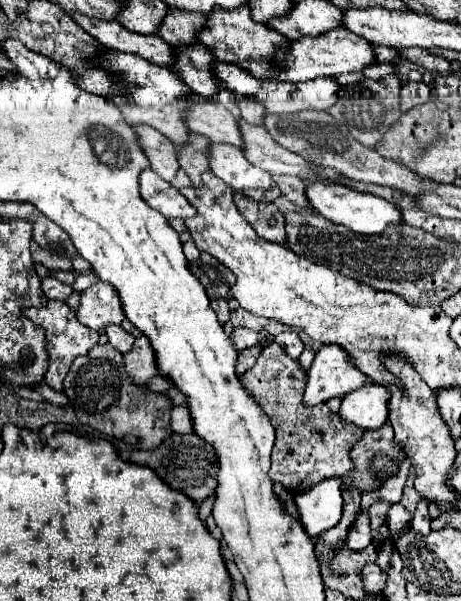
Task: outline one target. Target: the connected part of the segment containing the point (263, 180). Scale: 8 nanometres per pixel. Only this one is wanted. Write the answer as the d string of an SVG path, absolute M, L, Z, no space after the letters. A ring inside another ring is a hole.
M211 143L209 159L211 159L211 171L237 191L247 187L265 189L265 191L271 187L277 187L277 183L267 171L253 167L245 159L245 153L233 145Z

